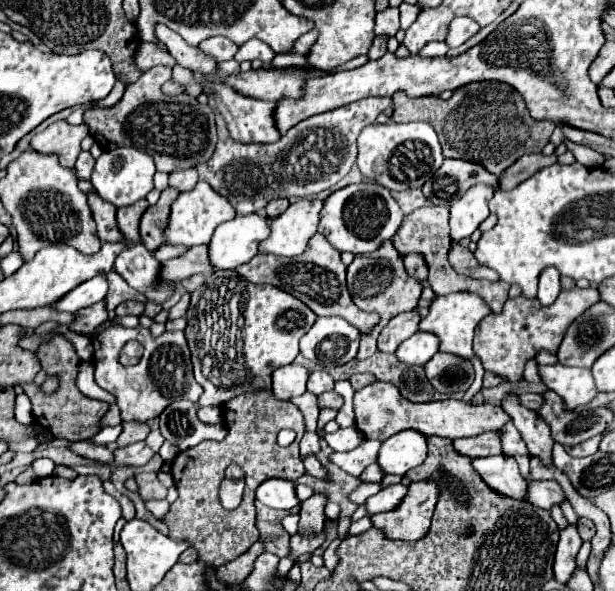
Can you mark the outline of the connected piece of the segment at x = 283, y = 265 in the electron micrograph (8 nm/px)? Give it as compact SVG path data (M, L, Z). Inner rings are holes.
M316 233L310 239L306 251L298 257L278 257L278 255L258 253L254 259L240 265L236 271L238 275L242 275L252 283L268 283L294 295L304 305L308 305L318 317L328 317L328 315L344 317L362 333L370 333L374 325L378 325L380 321L378 313L366 313L352 303L352 297L346 289L346 267L340 261L340 251L330 247L330 243L322 233Z

